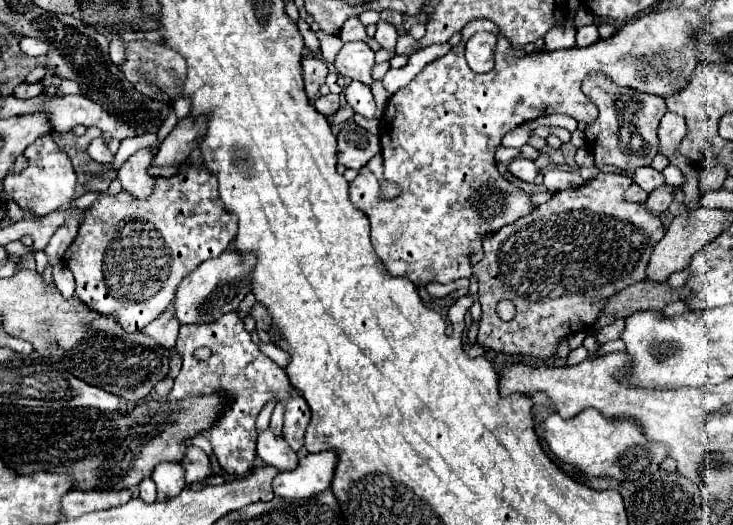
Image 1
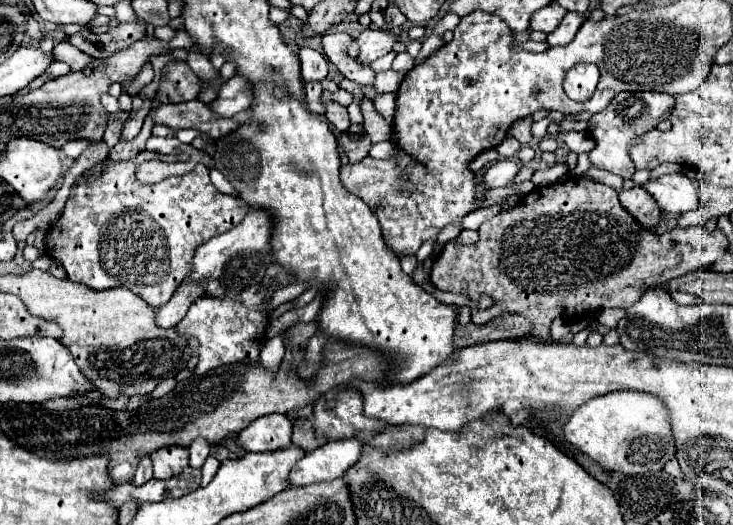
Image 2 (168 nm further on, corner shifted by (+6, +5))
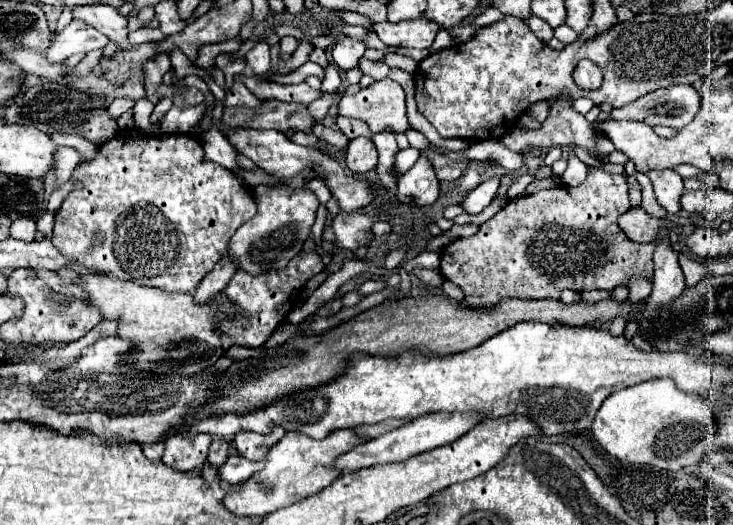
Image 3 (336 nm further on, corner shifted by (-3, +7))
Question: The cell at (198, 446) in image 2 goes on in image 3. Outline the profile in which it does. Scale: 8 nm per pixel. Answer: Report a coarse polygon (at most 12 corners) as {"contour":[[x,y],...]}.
{"contour":[[213,437],[207,461],[221,465],[227,459],[229,443]]}

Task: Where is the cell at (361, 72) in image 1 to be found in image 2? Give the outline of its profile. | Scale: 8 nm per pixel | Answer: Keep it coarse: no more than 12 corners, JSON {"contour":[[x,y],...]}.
{"contour":[[384,29],[358,37],[358,63],[372,63],[392,51],[398,37]]}

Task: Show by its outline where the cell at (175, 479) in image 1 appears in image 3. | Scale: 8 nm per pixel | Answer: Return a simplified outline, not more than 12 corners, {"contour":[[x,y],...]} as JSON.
{"contour":[[171,435],[161,461],[187,473],[205,463],[211,435]]}

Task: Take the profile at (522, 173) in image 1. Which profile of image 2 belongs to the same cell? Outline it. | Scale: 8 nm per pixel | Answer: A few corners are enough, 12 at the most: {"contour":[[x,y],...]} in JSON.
{"contour":[[500,159],[486,169],[486,189],[504,187],[518,173],[512,159]]}

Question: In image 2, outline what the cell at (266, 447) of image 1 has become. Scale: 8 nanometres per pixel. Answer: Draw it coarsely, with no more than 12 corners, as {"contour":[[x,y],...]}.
{"contour":[[264,415],[236,435],[246,451],[276,451],[292,441],[286,415]]}

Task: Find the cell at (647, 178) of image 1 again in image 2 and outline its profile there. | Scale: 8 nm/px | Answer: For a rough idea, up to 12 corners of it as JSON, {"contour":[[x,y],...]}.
{"contour":[[682,173],[644,189],[666,213],[696,209],[696,185]]}

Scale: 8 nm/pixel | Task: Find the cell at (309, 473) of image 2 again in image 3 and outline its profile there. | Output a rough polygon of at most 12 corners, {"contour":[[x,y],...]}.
{"contour":[[431,413],[335,459],[357,471],[449,445],[477,421]]}

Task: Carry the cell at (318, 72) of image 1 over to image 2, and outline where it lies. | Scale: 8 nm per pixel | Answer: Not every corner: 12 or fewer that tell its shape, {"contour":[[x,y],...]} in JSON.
{"contour":[[302,47],[300,73],[304,81],[322,81],[328,61],[322,53]]}

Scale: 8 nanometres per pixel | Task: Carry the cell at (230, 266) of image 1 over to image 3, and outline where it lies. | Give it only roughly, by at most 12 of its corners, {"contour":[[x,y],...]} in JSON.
{"contour":[[257,185],[225,257],[261,275],[299,255],[319,201]]}

